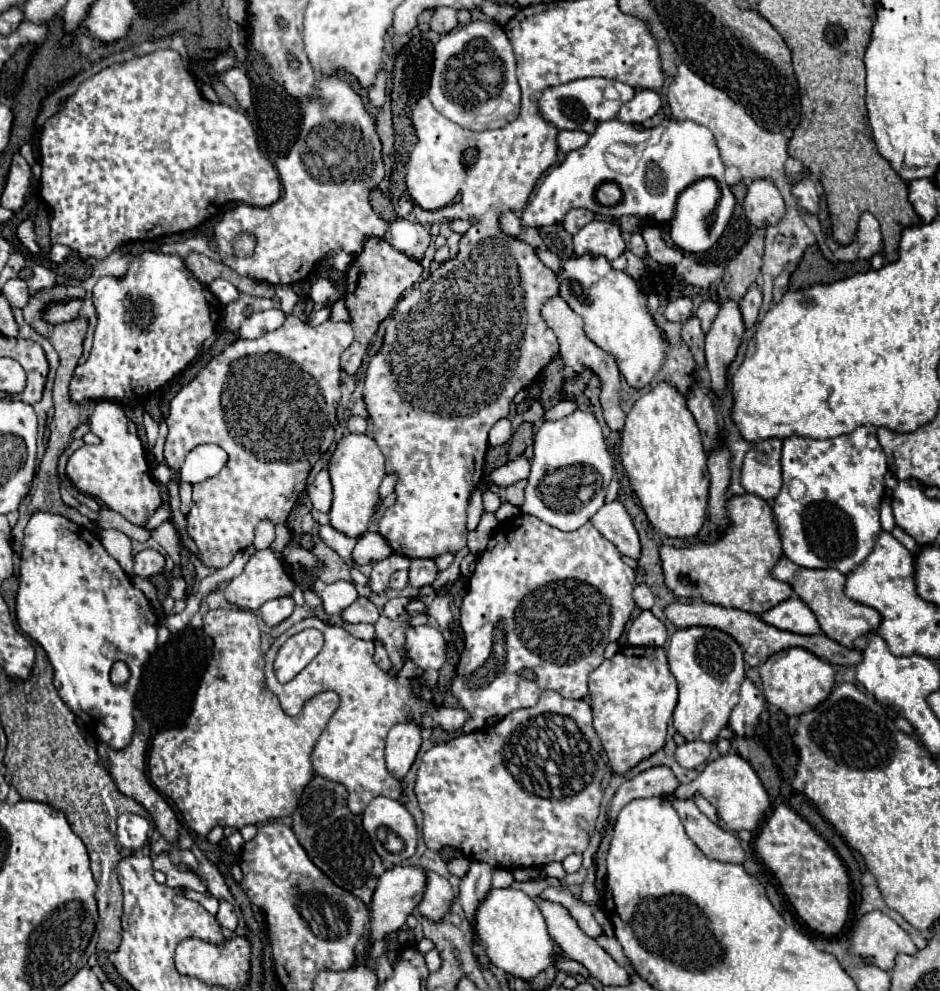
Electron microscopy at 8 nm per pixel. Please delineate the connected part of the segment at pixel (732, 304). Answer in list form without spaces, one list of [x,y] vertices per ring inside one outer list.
[[[734,299],[720,303],[720,311],[706,333],[706,365],[712,377],[712,389],[720,393],[726,387],[726,367],[734,361],[744,335],[740,305]]]

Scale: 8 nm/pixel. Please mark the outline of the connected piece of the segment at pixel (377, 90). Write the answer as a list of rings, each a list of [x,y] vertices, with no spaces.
[[[380,71],[376,81],[374,81],[374,87],[370,87],[370,101],[376,105],[376,107],[382,107],[384,103],[384,81],[386,81],[386,75]]]

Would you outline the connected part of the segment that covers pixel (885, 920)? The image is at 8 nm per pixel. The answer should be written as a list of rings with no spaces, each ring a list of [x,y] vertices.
[[[870,911],[856,921],[848,951],[870,959],[884,971],[890,971],[894,967],[896,953],[912,955],[918,951],[918,947],[888,915],[882,911]]]

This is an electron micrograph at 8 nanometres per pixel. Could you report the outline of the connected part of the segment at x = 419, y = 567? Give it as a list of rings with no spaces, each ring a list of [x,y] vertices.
[[[414,559],[410,565],[410,585],[412,587],[422,587],[434,583],[438,577],[436,565],[432,559]]]

